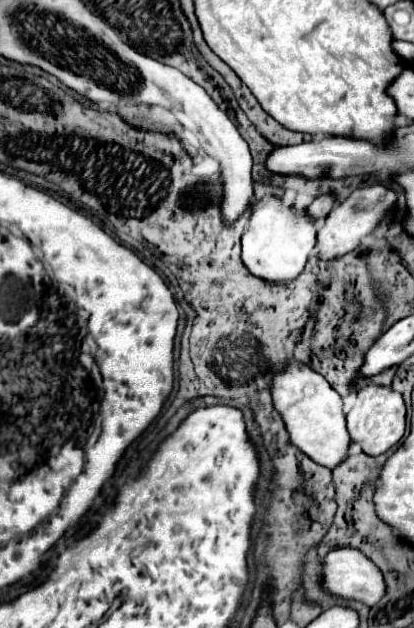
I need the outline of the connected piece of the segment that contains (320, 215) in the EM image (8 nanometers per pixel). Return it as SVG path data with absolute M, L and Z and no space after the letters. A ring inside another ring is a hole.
M320 195L320 197L316 197L314 201L312 201L312 205L308 207L308 217L312 217L312 219L316 219L316 221L322 221L330 211L332 211L332 207L334 207L334 197L332 195Z

